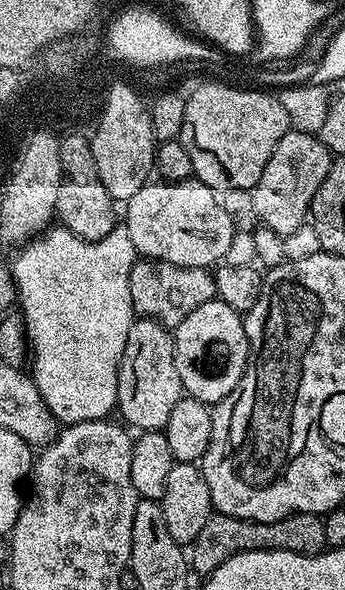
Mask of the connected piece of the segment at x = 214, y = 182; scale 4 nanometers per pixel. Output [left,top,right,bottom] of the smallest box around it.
[179,87,291,194]

